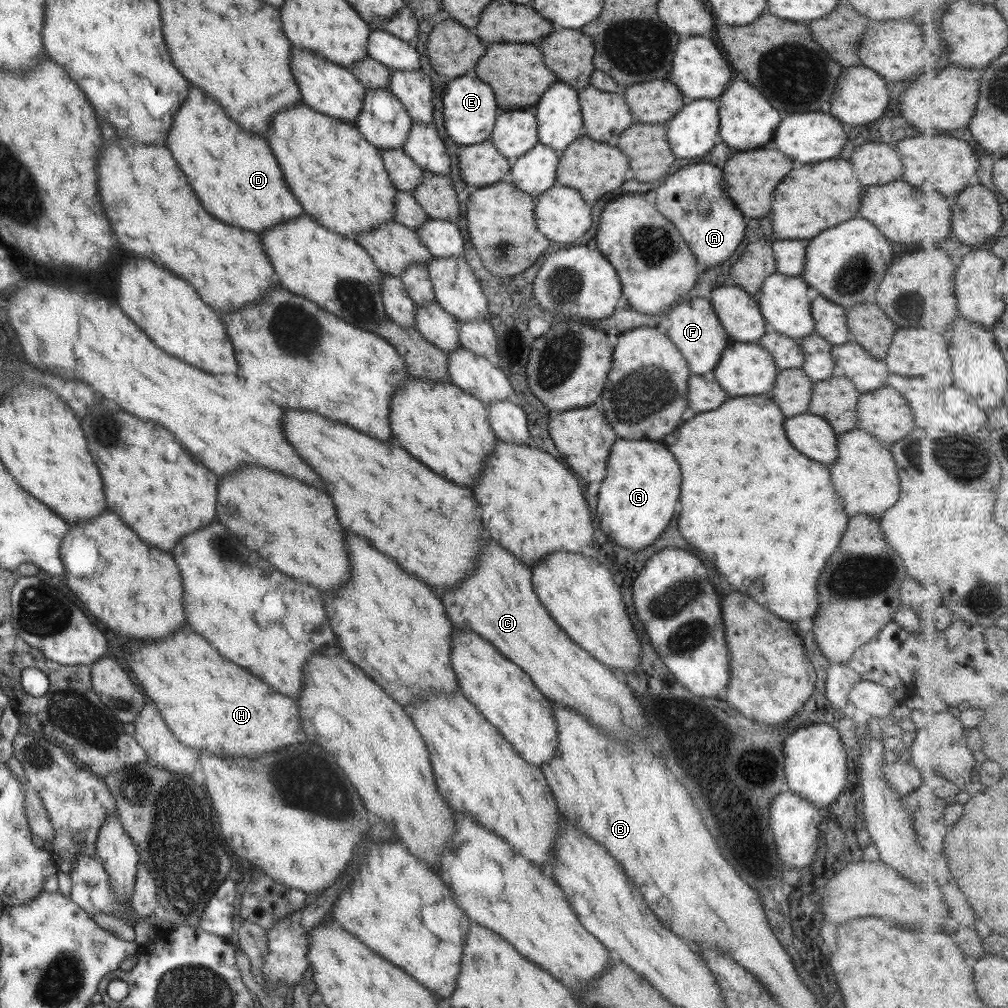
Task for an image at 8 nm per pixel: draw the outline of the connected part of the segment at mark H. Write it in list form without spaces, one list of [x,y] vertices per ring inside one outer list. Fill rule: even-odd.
[[[183,628],[167,638],[163,638],[161,642],[151,642],[151,644],[145,644],[141,648],[141,662],[133,662],[133,664],[127,664],[129,668],[135,674],[138,686],[143,688],[145,696],[151,699],[151,702],[160,712],[161,719],[173,737],[182,745],[191,749],[195,749],[198,752],[205,750],[213,756],[229,756],[233,758],[253,758],[255,756],[261,756],[265,752],[271,752],[271,750],[277,750],[277,748],[283,748],[283,746],[289,746],[289,744],[295,744],[295,742],[303,742],[305,740],[305,734],[301,730],[301,724],[299,724],[299,714],[297,714],[297,706],[295,706],[295,700],[290,699],[283,694],[277,694],[271,686],[265,684],[262,680],[255,678],[254,675],[247,672],[245,669],[229,662],[226,658],[219,656],[207,642],[205,638],[199,638],[196,632],[191,632],[189,628]]]

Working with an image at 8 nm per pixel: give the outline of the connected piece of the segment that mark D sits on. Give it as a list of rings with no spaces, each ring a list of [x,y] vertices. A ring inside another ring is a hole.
[[[189,88],[187,100],[173,118],[167,134],[167,148],[203,210],[227,226],[259,234],[271,226],[287,222],[285,218],[297,218],[303,214],[301,206],[287,190],[269,146],[257,136],[243,134],[243,130],[239,130],[239,126],[235,126],[235,122],[211,102],[211,98],[205,98],[195,88]]]

